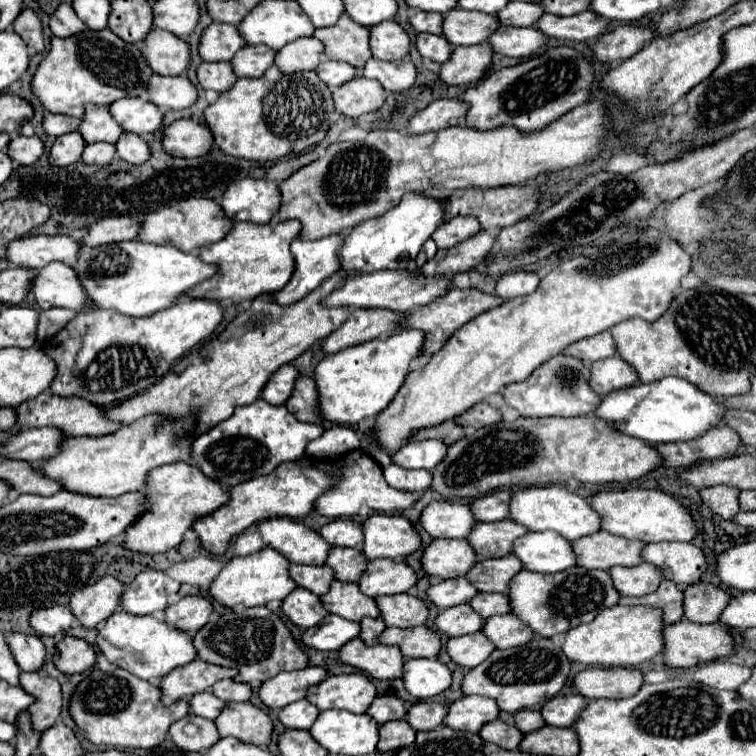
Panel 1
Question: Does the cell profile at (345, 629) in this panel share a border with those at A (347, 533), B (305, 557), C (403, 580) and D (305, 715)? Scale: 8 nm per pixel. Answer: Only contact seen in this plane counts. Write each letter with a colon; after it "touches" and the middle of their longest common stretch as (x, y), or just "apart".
A: apart
B: apart
C: apart
D: apart

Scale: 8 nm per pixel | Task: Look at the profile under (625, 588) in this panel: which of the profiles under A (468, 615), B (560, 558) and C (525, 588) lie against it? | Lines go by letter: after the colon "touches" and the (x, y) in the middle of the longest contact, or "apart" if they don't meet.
A: apart
B: apart
C: touches (613, 584)

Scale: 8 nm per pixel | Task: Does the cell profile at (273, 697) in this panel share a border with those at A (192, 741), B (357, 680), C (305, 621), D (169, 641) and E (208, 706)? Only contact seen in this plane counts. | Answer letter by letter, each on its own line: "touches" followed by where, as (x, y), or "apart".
A: apart
B: touches (314, 684)
C: apart
D: apart
E: apart

